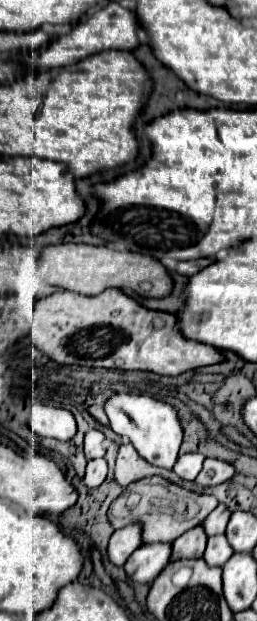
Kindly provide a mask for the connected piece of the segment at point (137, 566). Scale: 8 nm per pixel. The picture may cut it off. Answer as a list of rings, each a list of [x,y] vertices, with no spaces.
[[[146,543],[140,545],[126,561],[124,569],[130,579],[138,583],[152,583],[152,579],[162,573],[162,569],[170,563],[172,543]]]

